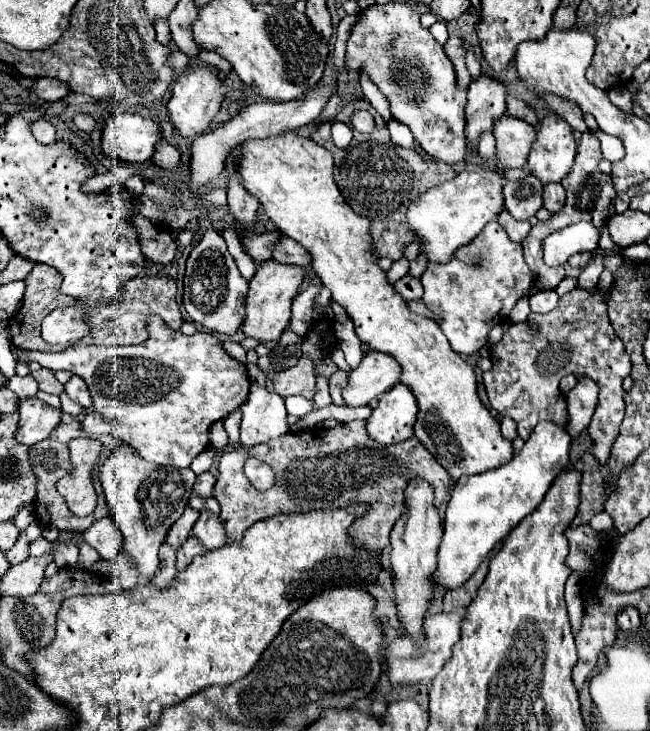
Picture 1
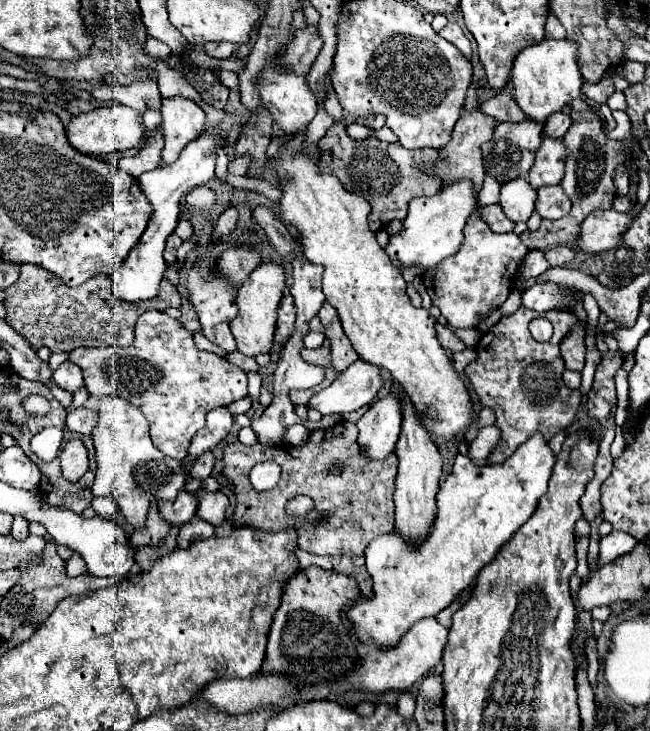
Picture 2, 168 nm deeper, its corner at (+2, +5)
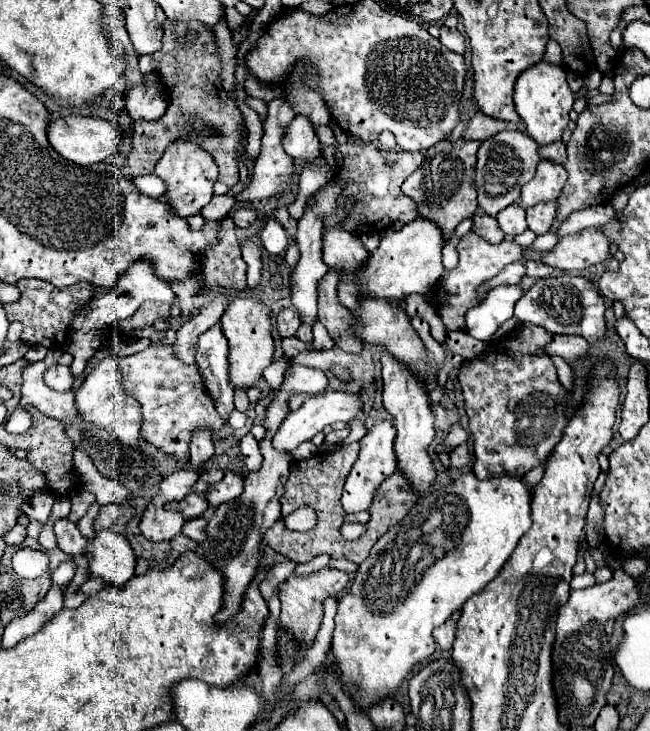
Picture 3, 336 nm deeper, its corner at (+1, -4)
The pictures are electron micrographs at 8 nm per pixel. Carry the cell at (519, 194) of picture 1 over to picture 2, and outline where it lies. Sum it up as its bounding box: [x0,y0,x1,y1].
[499,177,537,223]

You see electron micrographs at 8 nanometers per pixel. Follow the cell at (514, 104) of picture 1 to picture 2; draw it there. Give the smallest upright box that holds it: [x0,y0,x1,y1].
[479,89,527,121]

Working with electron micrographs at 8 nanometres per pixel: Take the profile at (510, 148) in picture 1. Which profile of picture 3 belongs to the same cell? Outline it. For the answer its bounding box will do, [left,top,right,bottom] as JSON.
[476,130,540,216]

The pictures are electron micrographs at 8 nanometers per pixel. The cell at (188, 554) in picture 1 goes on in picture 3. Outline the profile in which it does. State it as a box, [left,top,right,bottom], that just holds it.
[182,518,206,544]

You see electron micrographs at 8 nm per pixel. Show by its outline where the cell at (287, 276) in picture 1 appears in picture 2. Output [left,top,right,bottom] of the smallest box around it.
[231,263,285,357]

